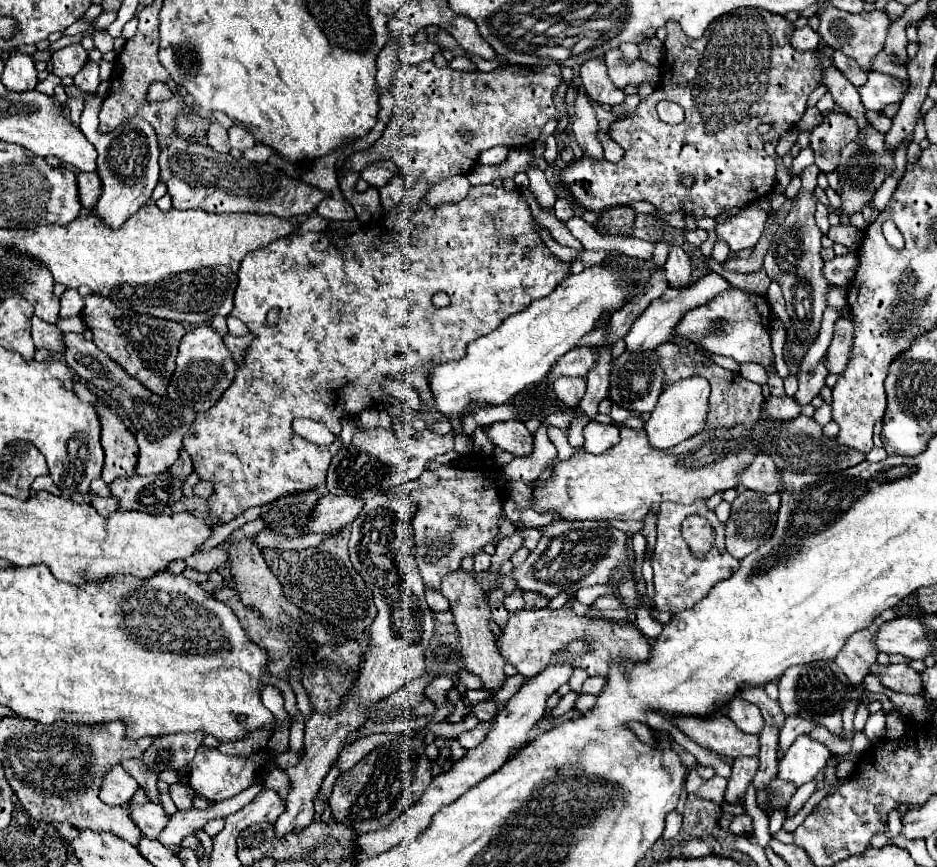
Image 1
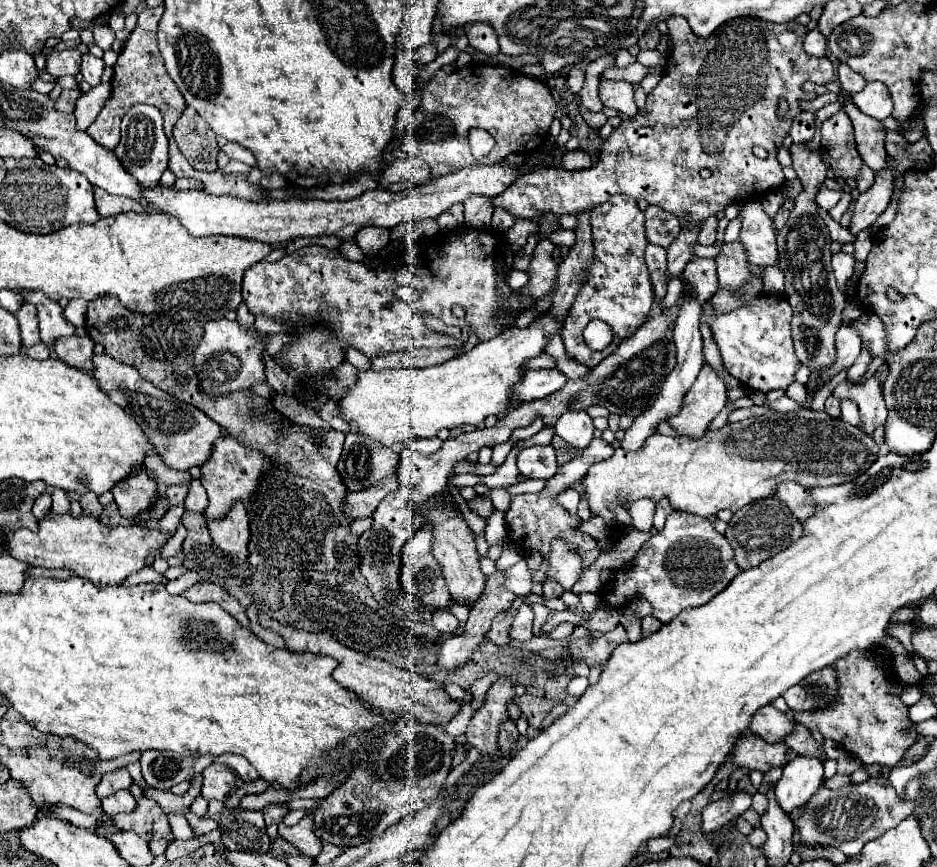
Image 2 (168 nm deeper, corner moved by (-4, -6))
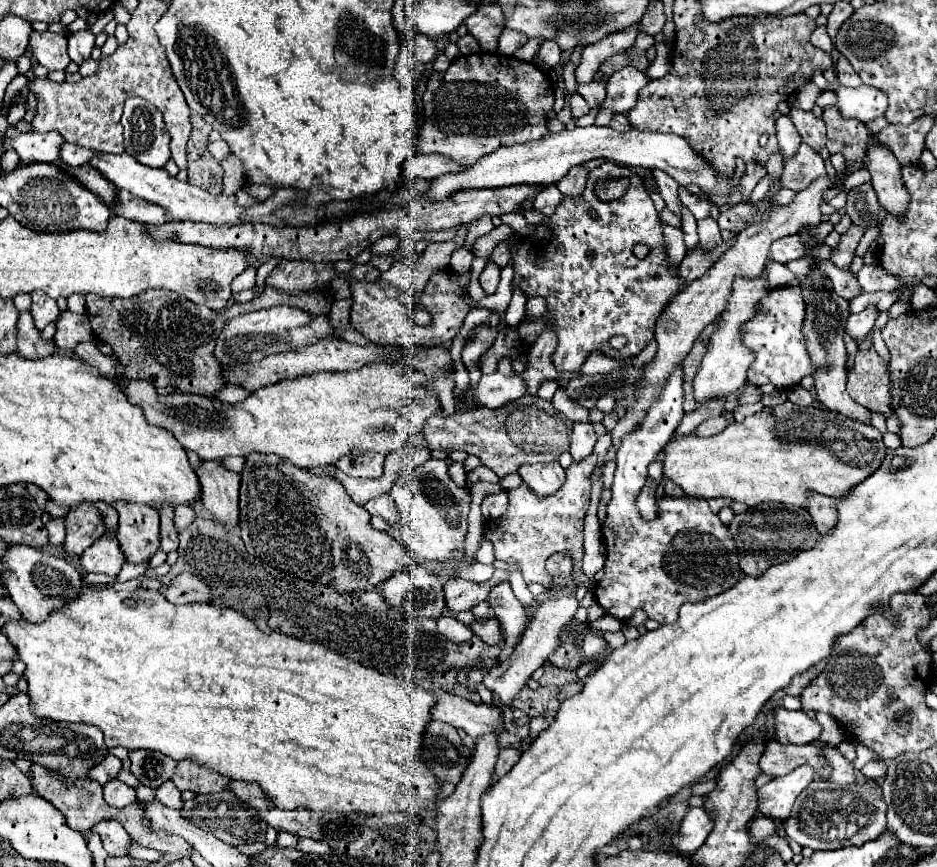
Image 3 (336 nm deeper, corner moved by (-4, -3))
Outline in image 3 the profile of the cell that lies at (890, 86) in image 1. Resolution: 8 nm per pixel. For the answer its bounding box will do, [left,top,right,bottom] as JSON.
[836,86,888,122]

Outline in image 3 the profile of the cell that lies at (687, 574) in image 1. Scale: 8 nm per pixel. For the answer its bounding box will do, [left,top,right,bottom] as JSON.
[594,364,740,624]

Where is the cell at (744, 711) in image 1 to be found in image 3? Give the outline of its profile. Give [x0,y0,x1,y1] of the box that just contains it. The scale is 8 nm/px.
[774,708,820,744]

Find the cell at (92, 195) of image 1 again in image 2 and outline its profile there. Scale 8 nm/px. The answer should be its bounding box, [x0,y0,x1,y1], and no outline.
[94,187,148,217]

